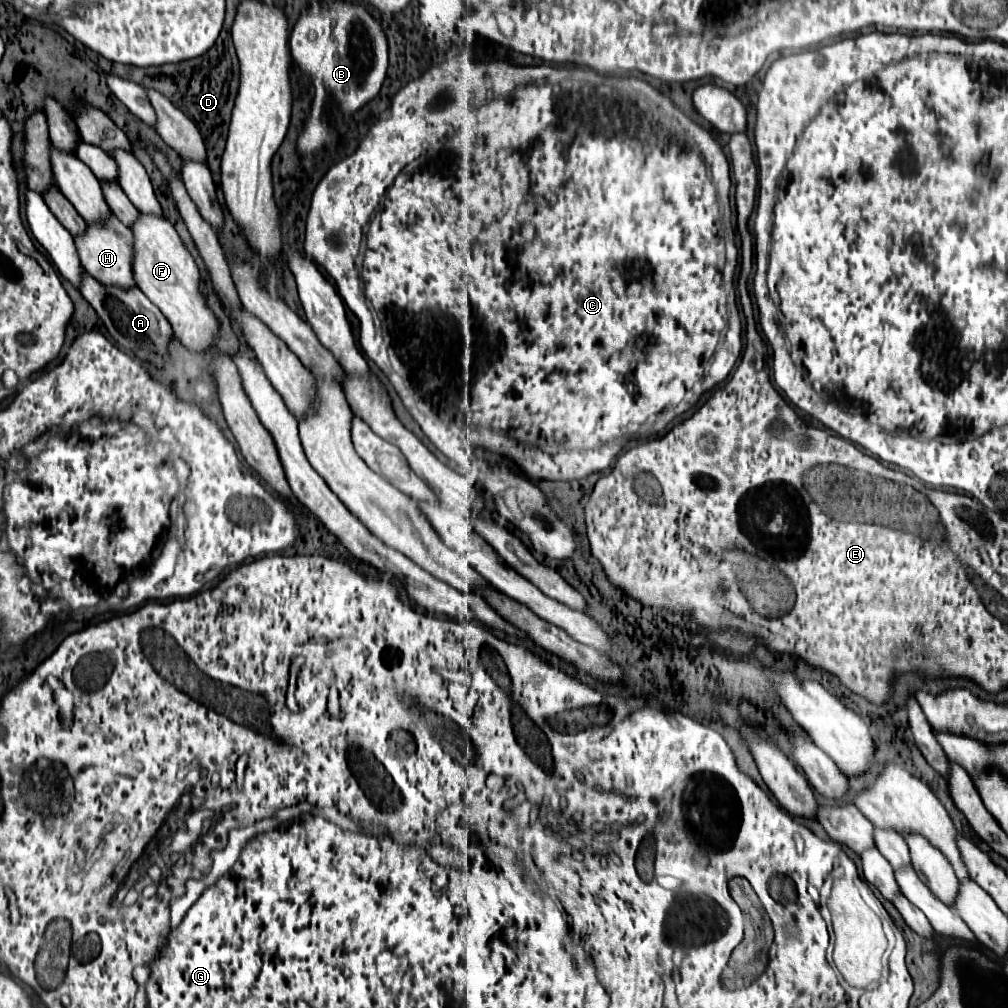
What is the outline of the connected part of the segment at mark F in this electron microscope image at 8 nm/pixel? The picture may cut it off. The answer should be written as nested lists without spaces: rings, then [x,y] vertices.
[[[140,213],[138,219],[130,225],[134,235],[134,259],[132,259],[132,275],[138,289],[164,313],[170,321],[174,335],[194,351],[204,351],[214,343],[218,333],[218,321],[212,311],[206,307],[204,297],[198,291],[200,271],[182,245],[176,229],[168,219],[152,213]]]

